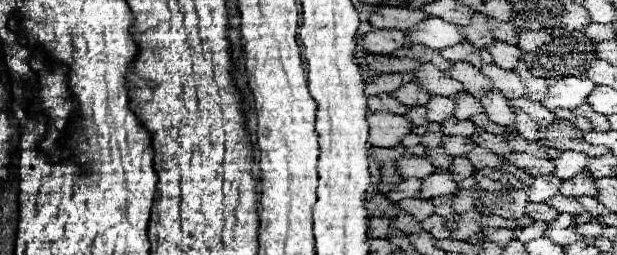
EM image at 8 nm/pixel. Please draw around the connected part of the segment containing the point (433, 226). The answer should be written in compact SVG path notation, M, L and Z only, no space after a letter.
M440 215L428 217L426 221L422 221L422 227L424 227L426 231L430 231L436 239L446 239L446 237L452 235L452 231L448 229L448 221L446 221L444 217L440 217Z

